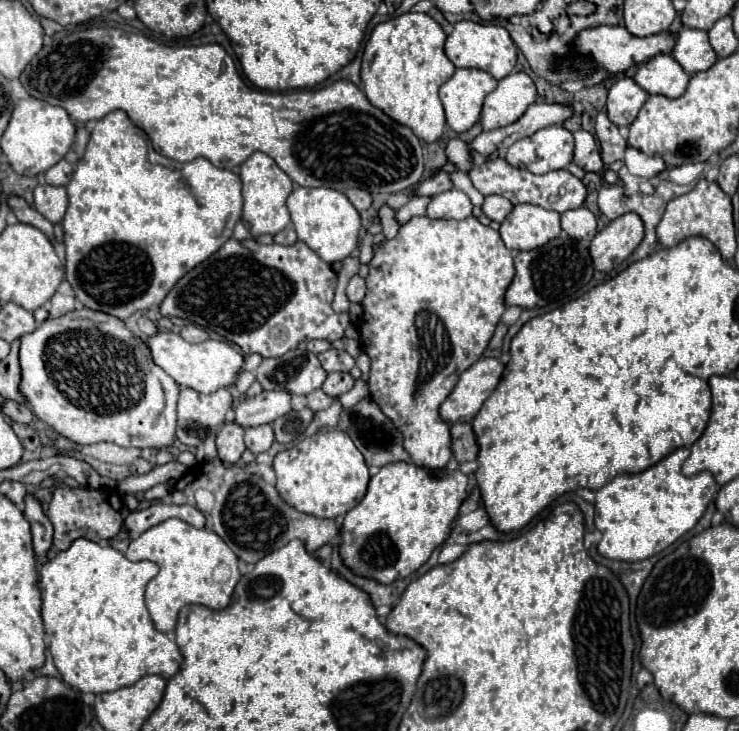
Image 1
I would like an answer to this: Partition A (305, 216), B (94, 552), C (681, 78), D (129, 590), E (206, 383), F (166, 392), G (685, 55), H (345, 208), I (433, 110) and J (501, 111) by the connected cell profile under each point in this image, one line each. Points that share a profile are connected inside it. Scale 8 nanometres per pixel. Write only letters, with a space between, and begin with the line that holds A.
A H
B D
C
E
F
G
I
J

